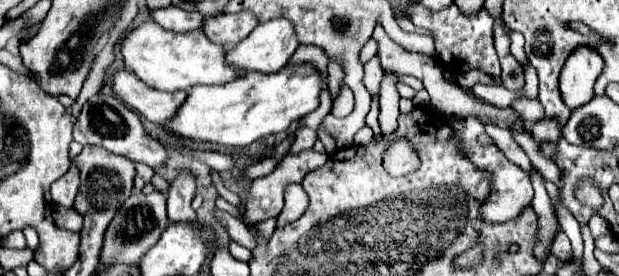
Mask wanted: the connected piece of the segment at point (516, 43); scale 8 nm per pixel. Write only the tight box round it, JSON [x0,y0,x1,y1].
[505,28,527,64]

